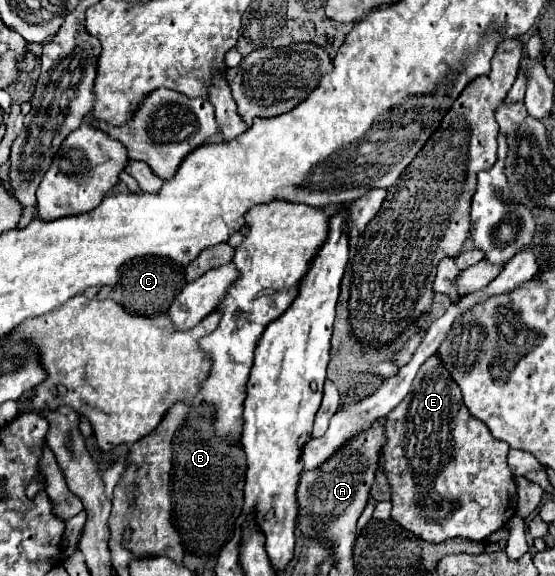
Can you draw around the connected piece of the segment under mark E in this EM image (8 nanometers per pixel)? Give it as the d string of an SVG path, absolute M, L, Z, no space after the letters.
M432 354L420 366L408 396L386 418L388 444L382 458L392 490L392 518L414 536L428 542L442 542L456 536L482 542L516 514L514 476L506 464L510 448L496 440L486 424L468 412L462 402L462 392L450 372L442 366L440 356Z

